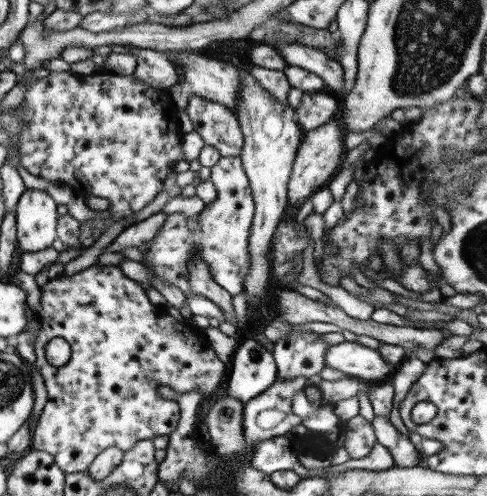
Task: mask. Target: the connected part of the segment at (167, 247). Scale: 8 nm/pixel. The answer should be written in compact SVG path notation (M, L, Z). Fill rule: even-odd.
M221 156L218 163L211 167L210 180L217 189L214 202L205 206L194 217L186 217L174 210L169 211L160 234L147 245L147 249L142 249L148 260L142 264L151 271L153 280L164 280L184 292L192 315L215 317L222 323L225 321L225 311L212 300L193 293L189 288L187 263L194 256L200 256L203 262L208 263L213 280L228 293L235 296L245 291L243 281L249 270L248 244L255 204L240 156Z

